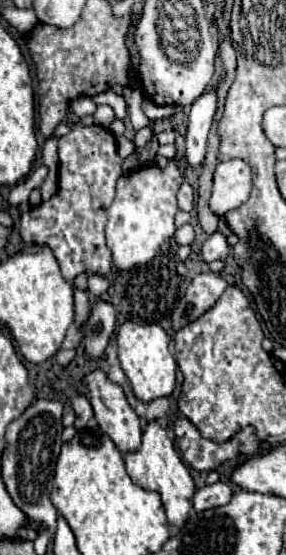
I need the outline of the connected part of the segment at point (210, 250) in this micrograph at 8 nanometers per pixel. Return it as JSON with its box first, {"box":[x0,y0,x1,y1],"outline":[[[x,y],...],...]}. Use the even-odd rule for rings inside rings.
{"box":[202,233,230,263],"outline":[[[214,233],[214,235],[210,235],[204,243],[202,243],[202,259],[206,261],[206,263],[210,263],[210,261],[216,261],[216,259],[226,259],[228,257],[228,253],[230,253],[230,245],[228,245],[228,241],[226,241],[226,237],[222,235],[222,233]]]}

